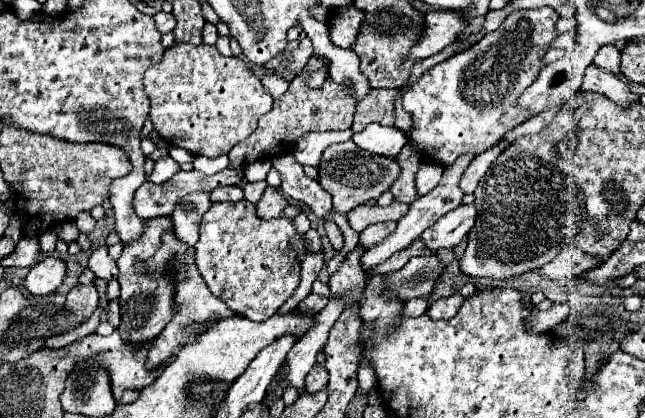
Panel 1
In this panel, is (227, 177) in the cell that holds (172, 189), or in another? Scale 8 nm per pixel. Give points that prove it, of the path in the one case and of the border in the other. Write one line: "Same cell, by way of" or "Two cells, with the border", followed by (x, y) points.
Same cell, by way of (221, 176)

